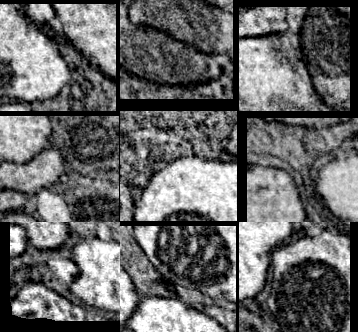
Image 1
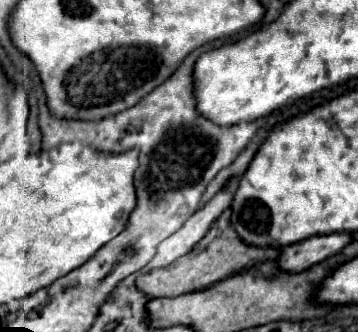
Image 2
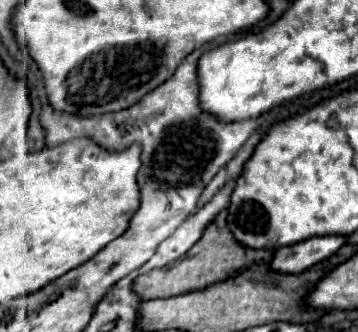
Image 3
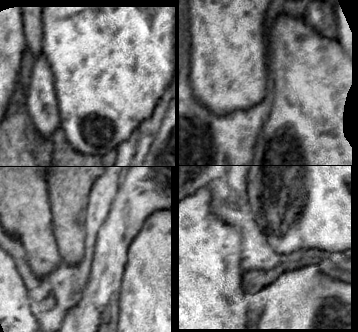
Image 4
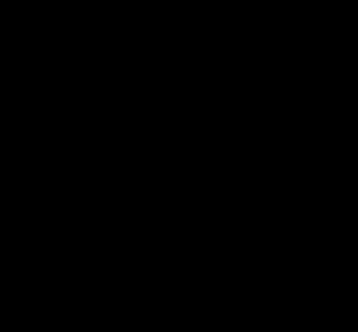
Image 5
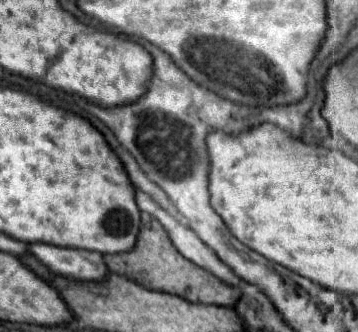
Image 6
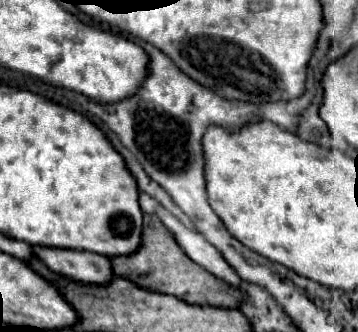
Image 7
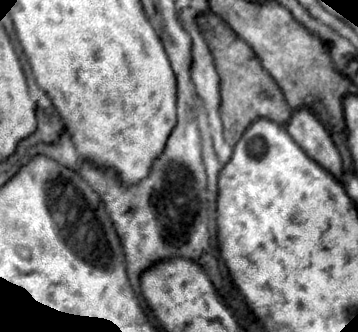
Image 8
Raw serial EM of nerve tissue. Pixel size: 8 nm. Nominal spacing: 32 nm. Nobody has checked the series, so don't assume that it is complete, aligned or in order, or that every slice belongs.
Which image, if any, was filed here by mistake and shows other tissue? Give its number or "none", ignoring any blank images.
1

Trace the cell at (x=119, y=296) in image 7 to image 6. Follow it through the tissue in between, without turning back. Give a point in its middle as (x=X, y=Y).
(x=143, y=316)

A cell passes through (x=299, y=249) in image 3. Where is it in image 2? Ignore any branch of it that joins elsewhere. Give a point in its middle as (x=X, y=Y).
(x=299, y=257)

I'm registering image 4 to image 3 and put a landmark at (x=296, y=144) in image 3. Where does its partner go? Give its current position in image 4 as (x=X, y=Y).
(x=146, y=56)

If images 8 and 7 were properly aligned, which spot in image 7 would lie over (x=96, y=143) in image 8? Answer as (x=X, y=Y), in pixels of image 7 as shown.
(x=258, y=136)

